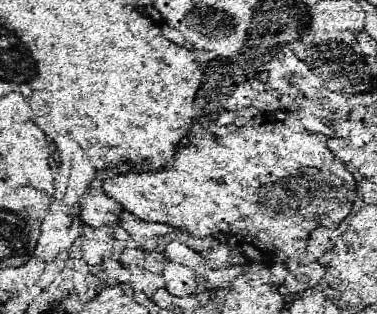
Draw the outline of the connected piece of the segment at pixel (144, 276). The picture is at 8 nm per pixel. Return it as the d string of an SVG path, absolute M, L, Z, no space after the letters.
M127 266L127 270L131 274L129 286L133 286L133 288L141 288L145 292L153 292L153 290L165 286L165 282L163 282L163 278L159 274L151 274L145 268L141 268L141 266Z

